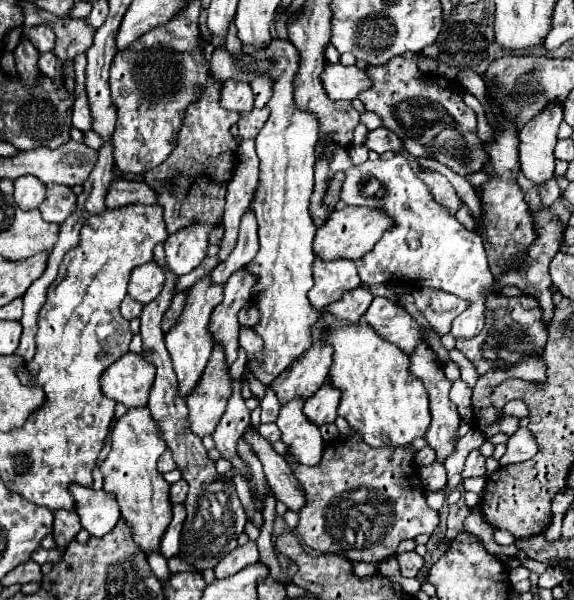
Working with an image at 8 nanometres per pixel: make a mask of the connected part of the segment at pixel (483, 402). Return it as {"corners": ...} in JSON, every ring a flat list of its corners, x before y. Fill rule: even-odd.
{"corners":[[492,293,486,299,486,325,482,333,474,339,460,339,456,341,456,349,460,349,478,369,478,383,474,385,472,395,472,427,482,431,486,439,506,433,508,437,514,435,519,429,519,419,506,415,500,409,494,409,490,403,490,393,494,385,518,377,536,385,546,383,546,363,542,361,542,349,546,347,546,327,540,321,542,311,538,301,528,295,520,297,502,297]]}

